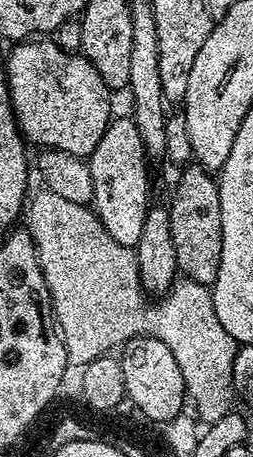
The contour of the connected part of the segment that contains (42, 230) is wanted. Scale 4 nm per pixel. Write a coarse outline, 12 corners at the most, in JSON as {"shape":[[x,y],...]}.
{"shape":[[30,197],[26,231],[82,366],[156,336],[204,425],[236,407],[211,288],[147,304],[132,249],[86,204]]}

